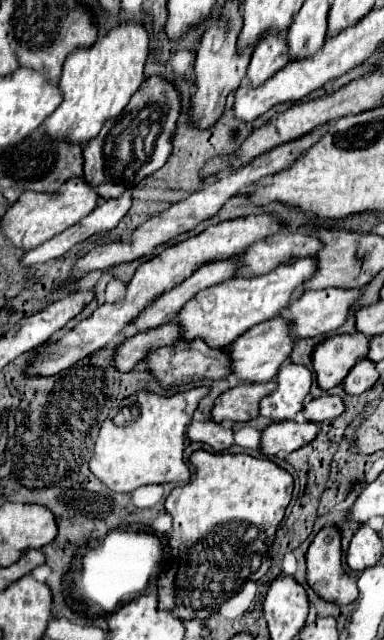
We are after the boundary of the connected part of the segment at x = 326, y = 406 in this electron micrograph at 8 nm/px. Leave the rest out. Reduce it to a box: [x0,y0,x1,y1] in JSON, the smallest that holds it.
[303,395,343,423]

